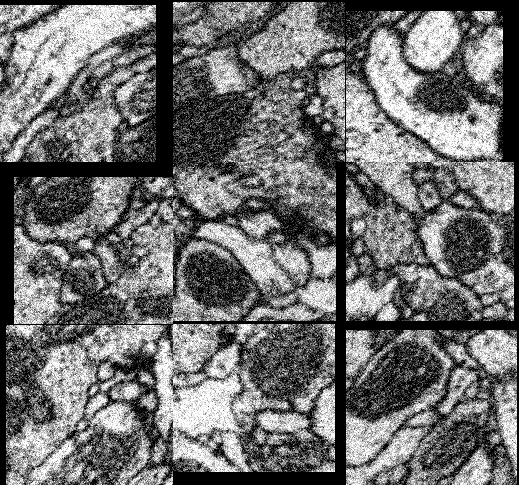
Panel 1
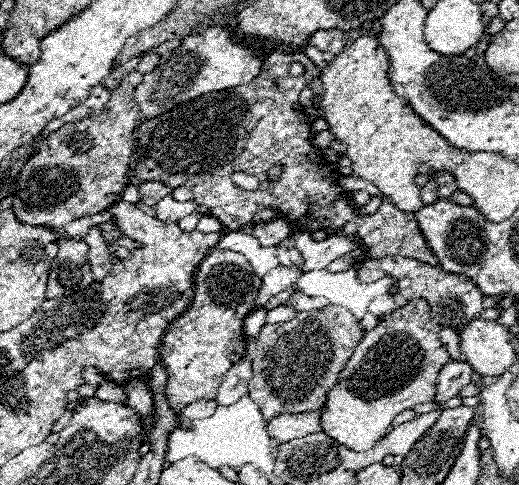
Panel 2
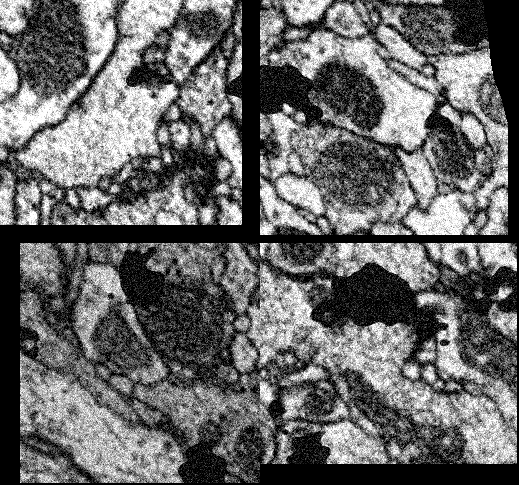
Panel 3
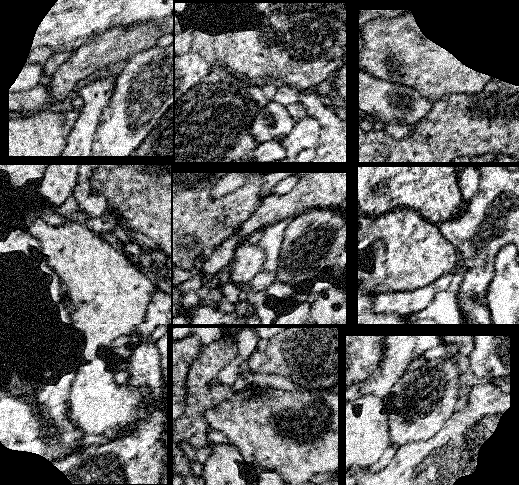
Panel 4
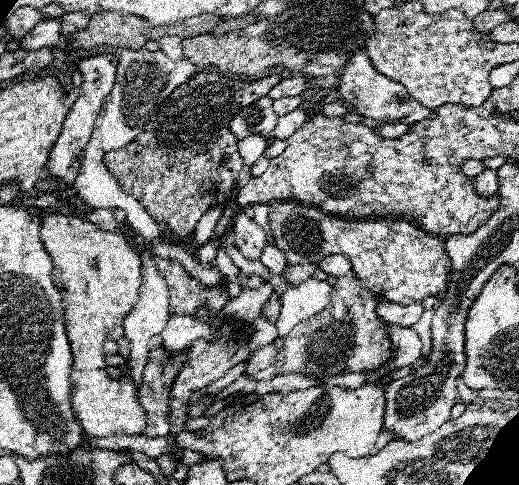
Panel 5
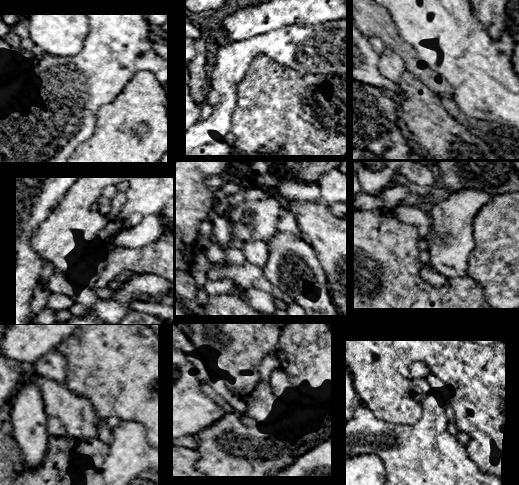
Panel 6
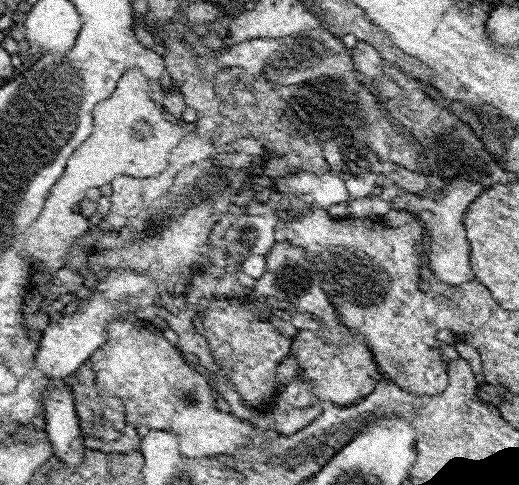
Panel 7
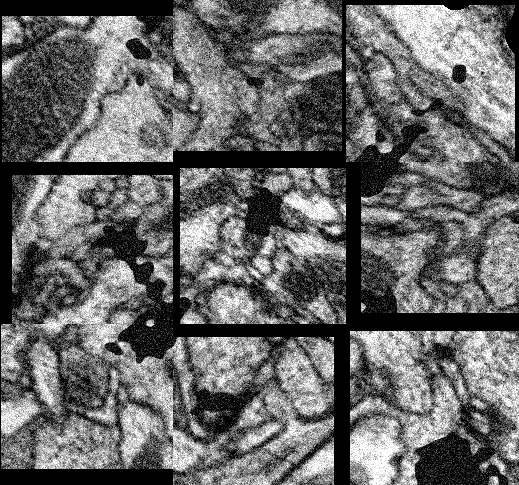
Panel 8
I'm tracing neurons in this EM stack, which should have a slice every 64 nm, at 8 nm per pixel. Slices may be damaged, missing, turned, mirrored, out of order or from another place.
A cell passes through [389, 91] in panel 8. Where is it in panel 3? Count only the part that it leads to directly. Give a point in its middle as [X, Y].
[120, 383]

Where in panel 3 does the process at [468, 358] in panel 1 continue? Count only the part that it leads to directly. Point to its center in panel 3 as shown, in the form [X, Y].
[292, 35]

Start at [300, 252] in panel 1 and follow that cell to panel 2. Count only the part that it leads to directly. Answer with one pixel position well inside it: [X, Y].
[289, 257]

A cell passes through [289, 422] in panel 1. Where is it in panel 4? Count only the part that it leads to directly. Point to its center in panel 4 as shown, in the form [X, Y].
[392, 366]

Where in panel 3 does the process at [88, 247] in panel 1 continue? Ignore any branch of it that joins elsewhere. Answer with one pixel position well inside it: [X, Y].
[267, 393]

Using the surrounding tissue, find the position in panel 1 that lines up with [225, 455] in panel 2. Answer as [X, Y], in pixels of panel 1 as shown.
[208, 426]

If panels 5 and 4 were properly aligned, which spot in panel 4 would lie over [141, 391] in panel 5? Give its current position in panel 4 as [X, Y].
[155, 379]

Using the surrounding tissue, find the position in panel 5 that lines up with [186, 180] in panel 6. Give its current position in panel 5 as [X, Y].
[192, 281]

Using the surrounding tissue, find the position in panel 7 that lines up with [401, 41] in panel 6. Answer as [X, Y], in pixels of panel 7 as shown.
[373, 32]

